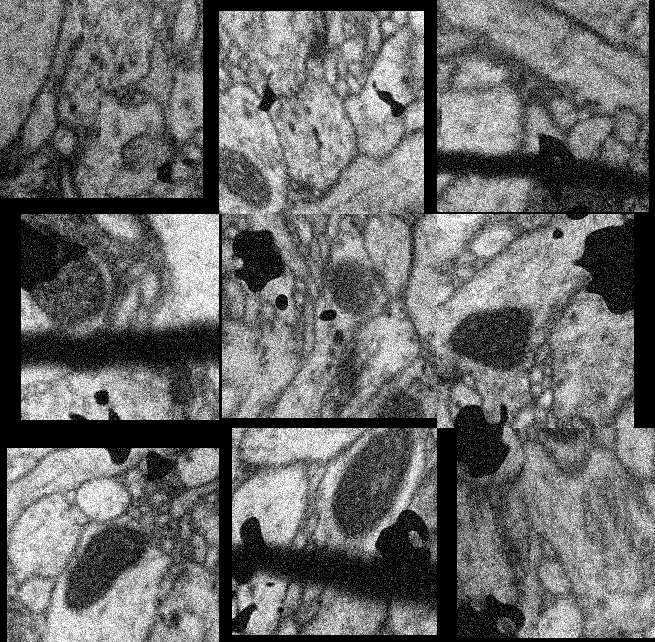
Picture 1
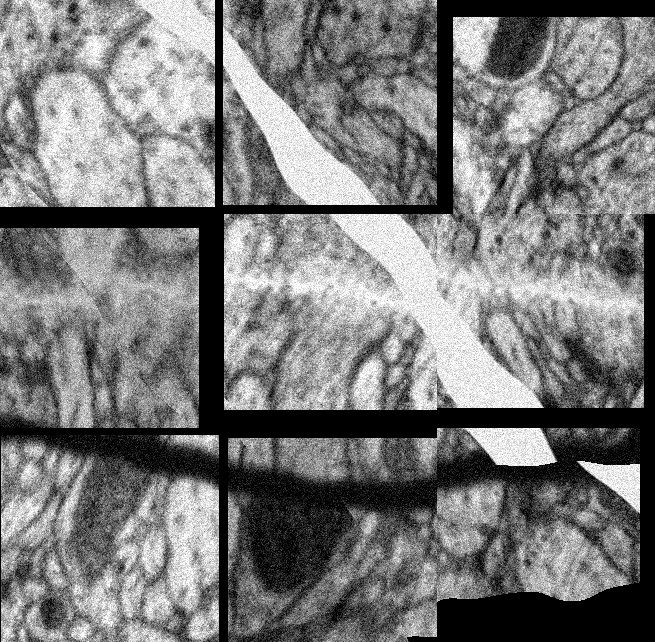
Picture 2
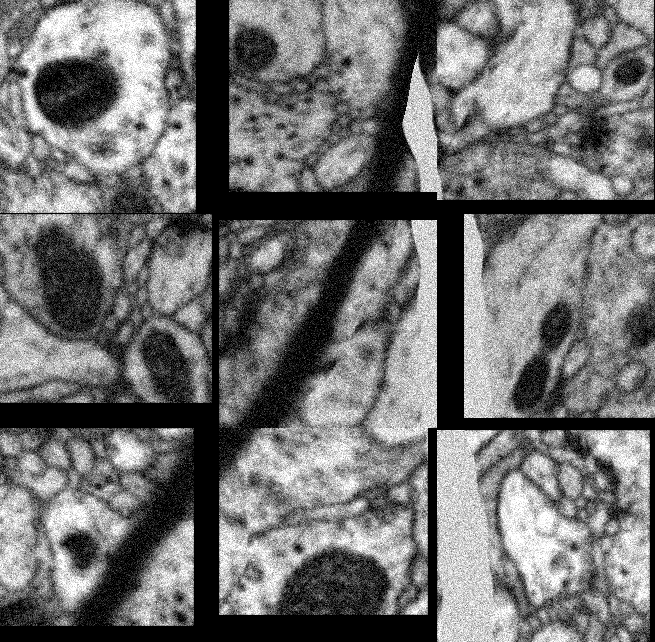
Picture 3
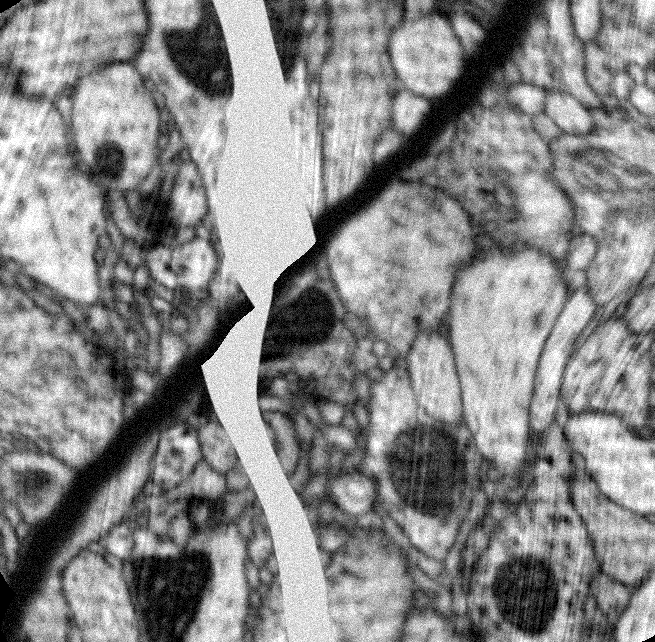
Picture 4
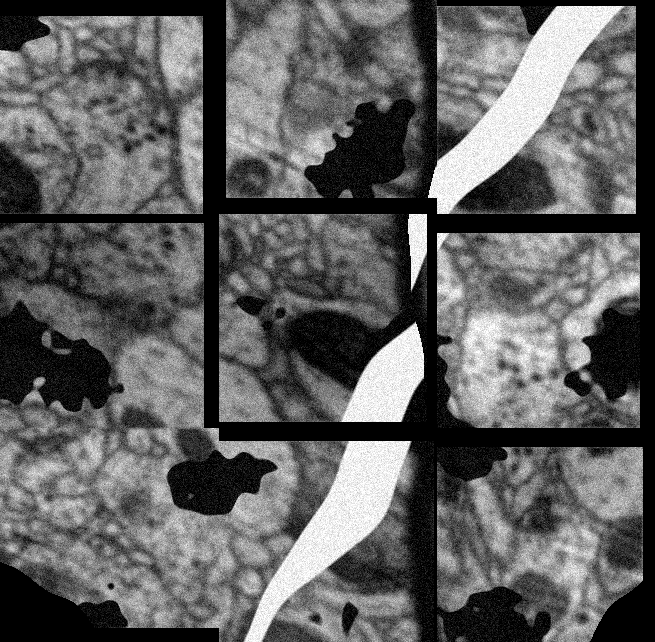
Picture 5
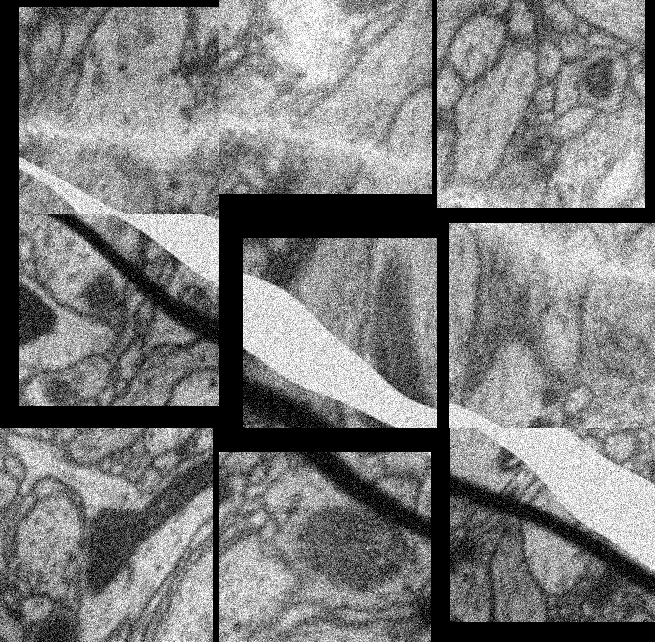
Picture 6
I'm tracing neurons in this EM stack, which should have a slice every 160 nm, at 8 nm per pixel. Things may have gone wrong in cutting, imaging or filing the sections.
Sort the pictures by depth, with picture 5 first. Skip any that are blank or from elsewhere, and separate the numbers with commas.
5, 3, 6, 4, 1, 2

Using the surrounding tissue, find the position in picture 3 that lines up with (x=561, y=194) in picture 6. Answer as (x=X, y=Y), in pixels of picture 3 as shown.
(x=618, y=175)

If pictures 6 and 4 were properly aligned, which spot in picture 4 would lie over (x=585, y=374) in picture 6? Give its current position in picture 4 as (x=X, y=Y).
(x=584, y=220)

